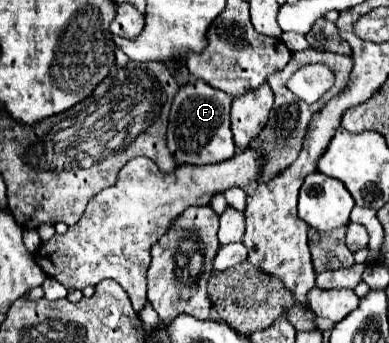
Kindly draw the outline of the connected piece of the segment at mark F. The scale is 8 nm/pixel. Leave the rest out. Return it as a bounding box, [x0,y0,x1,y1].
[166,79,236,165]

